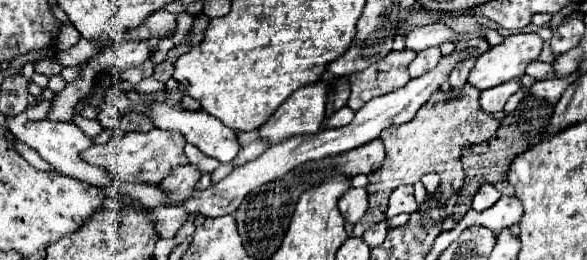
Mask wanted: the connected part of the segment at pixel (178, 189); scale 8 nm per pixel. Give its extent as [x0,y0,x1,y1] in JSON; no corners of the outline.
[159,165,201,205]

